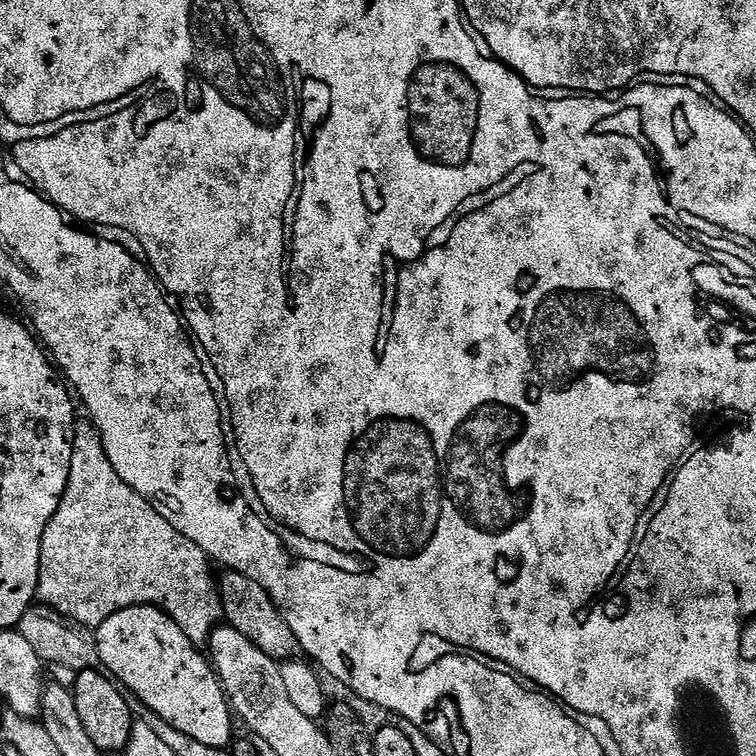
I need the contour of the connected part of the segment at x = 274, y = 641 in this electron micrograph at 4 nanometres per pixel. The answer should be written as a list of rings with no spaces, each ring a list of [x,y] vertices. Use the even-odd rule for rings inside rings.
[[[231,570],[221,571],[218,576],[218,587],[220,589],[220,605],[224,607],[223,619],[227,627],[238,630],[250,642],[262,650],[270,659],[277,662],[287,662],[297,655],[298,645],[294,630],[284,621],[284,613],[276,608],[276,603],[270,598],[254,578],[246,578],[246,574]]]

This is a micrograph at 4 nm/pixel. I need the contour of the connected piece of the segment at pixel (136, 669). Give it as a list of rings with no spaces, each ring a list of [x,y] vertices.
[[[151,606],[118,610],[95,629],[94,635],[101,665],[150,711],[170,722],[174,730],[190,734],[194,742],[202,742],[202,746],[231,745],[234,713],[224,689],[205,653],[203,656],[166,613]]]

